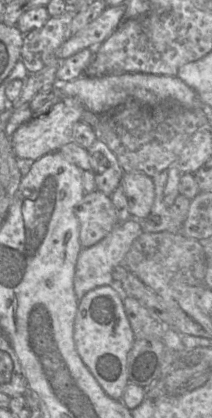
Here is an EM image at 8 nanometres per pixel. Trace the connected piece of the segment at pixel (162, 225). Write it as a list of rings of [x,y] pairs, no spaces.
[[[164,170],[152,177],[155,189],[155,199],[151,209],[151,214],[141,224],[144,233],[171,232],[179,233],[183,223],[176,221],[171,213],[170,207],[164,202],[164,189],[168,178],[168,171]]]

